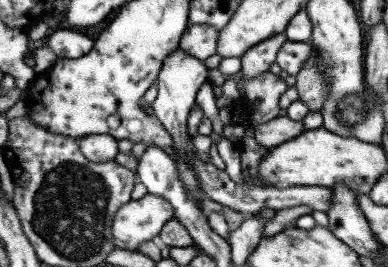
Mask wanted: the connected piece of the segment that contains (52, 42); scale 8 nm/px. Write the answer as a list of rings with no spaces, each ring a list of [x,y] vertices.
[[[61,25],[45,38],[45,42],[59,58],[80,59],[92,51],[94,40],[79,29]]]

